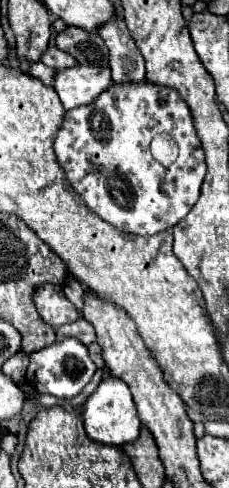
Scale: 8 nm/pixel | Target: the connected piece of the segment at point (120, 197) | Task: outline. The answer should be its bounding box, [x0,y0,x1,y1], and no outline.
[54,81,206,235]

